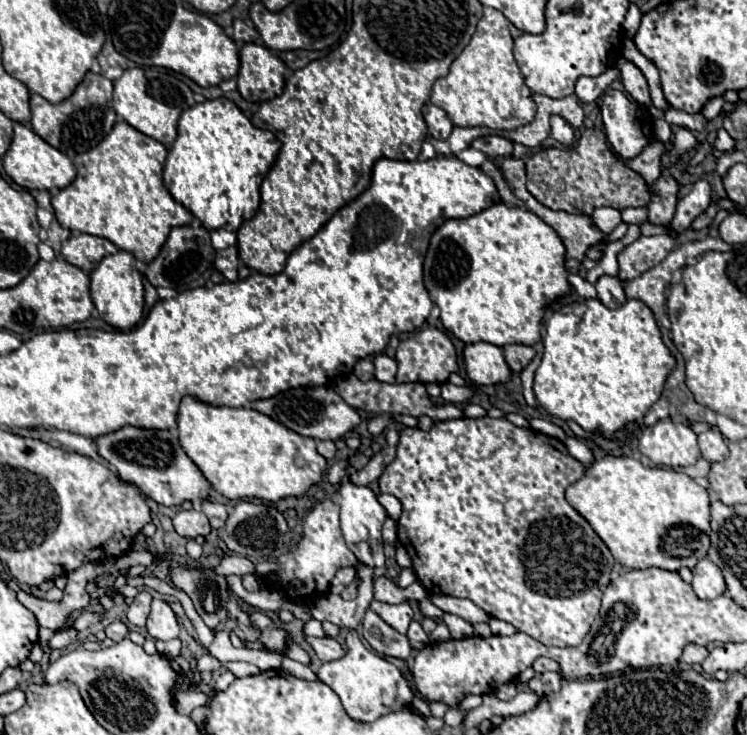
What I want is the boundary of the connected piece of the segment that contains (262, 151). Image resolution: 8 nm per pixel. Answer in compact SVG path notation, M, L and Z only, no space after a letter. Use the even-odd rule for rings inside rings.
M225 97L205 101L181 113L177 139L169 149L169 155L163 165L163 185L167 187L167 191L173 195L177 203L181 203L187 211L191 211L195 217L201 219L207 231L213 229L237 231L241 223L249 221L255 215L261 203L259 197L259 185L263 181L261 175L267 175L279 149L281 143L277 141L277 137L271 131L253 127L251 121L239 111L239 107L233 101Z

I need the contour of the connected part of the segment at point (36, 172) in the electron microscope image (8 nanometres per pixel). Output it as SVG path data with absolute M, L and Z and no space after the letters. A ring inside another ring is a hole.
M15 123L13 125L15 129L15 135L13 135L13 141L11 141L11 147L9 151L3 155L3 169L5 173L21 187L25 189L53 189L53 187L67 187L77 171L75 171L75 165L71 163L71 159L57 151L55 147L51 147L49 143L45 143L37 133L31 131L29 125L23 125L23 123Z

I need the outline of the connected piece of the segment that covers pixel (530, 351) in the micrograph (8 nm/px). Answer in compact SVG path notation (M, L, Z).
M503 345L503 355L511 371L519 373L523 367L529 365L529 361L535 357L535 349L529 345Z

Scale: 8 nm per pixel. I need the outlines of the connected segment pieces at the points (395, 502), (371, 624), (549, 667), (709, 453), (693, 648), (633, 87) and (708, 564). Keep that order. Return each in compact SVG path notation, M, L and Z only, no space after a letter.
M379 495L377 497L381 503L383 503L383 507L385 507L385 511L387 511L387 515L393 519L393 521L397 521L399 519L399 515L401 515L401 503L399 503L399 499L397 497L393 497L393 495Z
M367 609L363 617L363 637L379 655L397 659L407 659L411 655L407 637L397 633L393 627L385 625L385 621L381 621L381 617L371 609Z
M539 657L535 663L533 663L533 669L537 671L537 673L545 673L545 671L561 671L561 667L559 667L559 663L557 661L553 661L553 659L549 659L549 657Z
M709 429L709 431L701 433L697 439L699 439L699 451L701 451L701 455L703 455L709 463L723 461L723 459L729 455L727 443L723 441L723 437L721 437L719 431Z
M685 645L683 653L681 653L681 661L685 661L687 665L699 665L703 663L703 659L709 655L707 647L701 645Z
M617 59L615 67L619 67L621 71L621 81L627 89L627 93L643 107L649 107L651 105L651 97L649 97L649 87L647 87L647 79L645 75L627 59Z
M707 557L701 559L695 569L693 569L693 589L697 593L697 597L701 599L715 599L719 595L725 595L727 585L723 579L721 569L717 569L717 565L713 565L713 561L709 561Z

